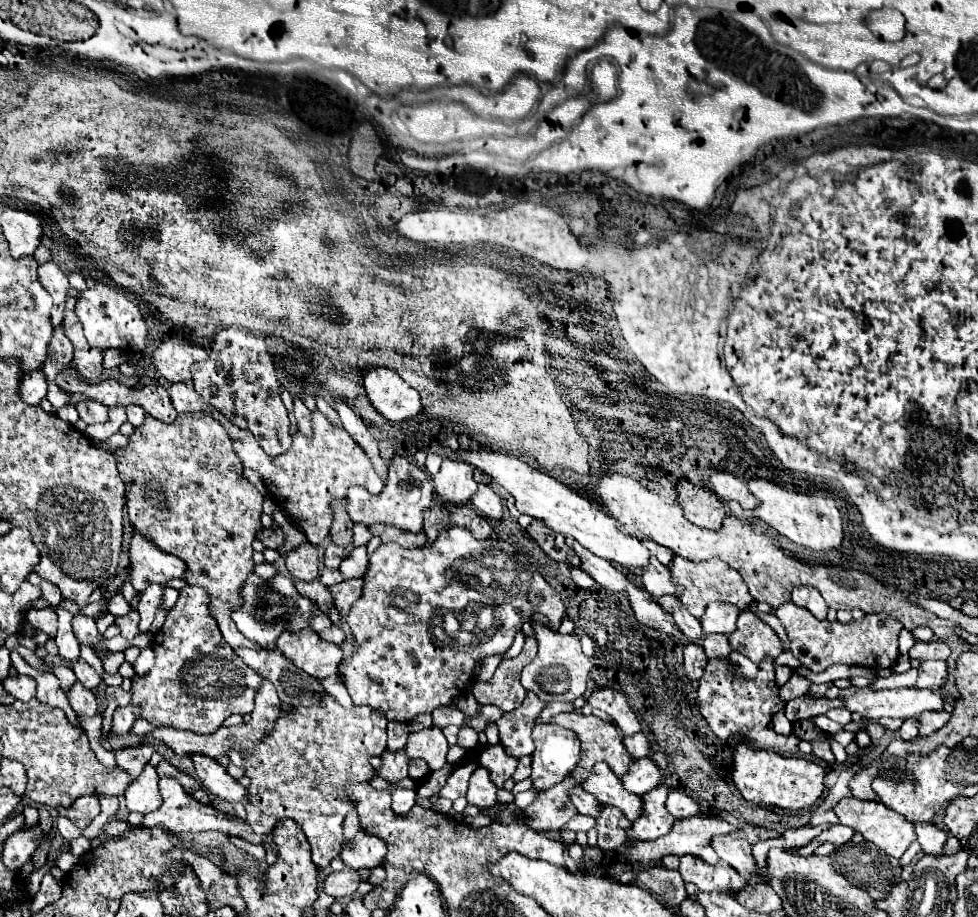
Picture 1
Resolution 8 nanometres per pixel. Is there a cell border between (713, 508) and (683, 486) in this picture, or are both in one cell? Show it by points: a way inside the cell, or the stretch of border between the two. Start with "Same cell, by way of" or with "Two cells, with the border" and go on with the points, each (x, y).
Same cell, by way of (692, 507)

